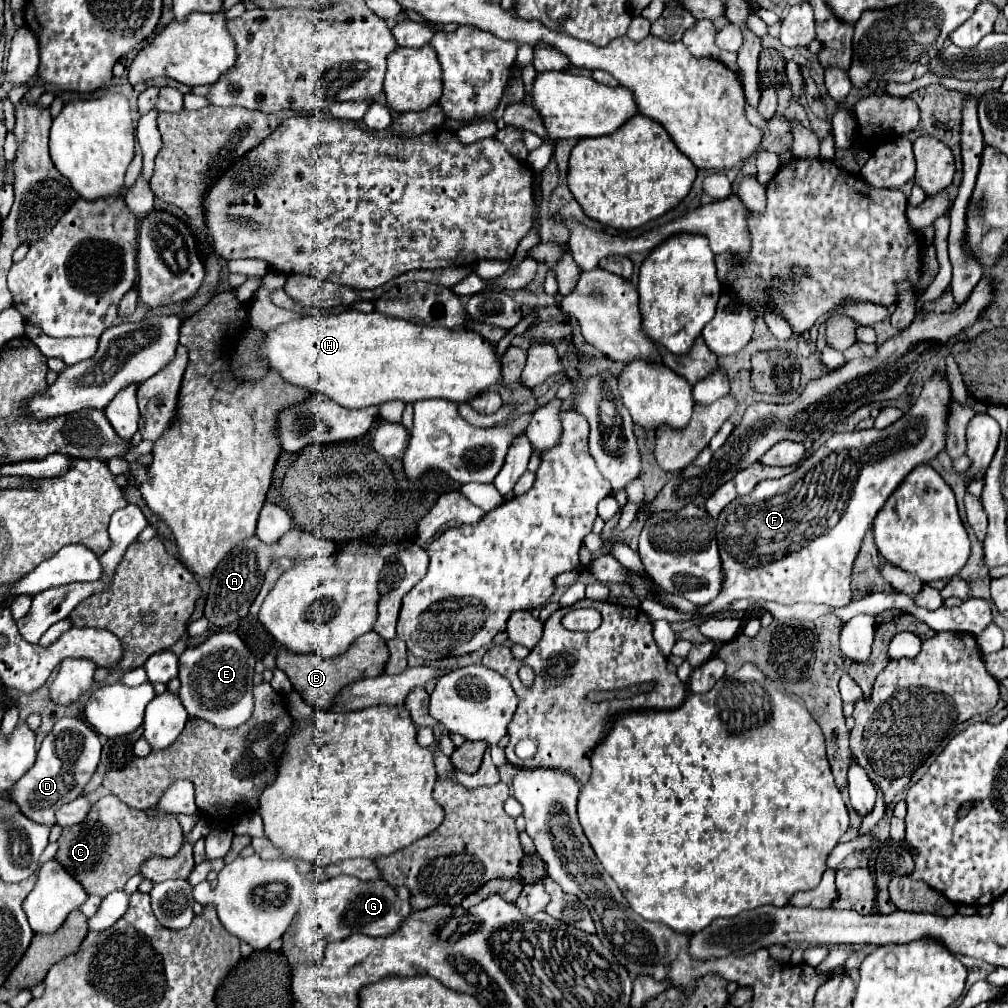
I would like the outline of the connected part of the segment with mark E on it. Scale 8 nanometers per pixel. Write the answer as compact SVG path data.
M216 632L200 646L186 648L180 656L180 700L190 716L202 718L222 730L232 730L244 724L254 710L252 676L256 658L250 654L238 634Z

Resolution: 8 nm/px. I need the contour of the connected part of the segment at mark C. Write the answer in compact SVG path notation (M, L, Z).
M110 794L92 806L86 824L82 822L64 828L58 844L60 850L56 860L84 886L90 896L104 898L114 890L122 890L126 880L138 874L148 856L174 856L182 846L182 828L176 814L156 808L154 816L148 816L144 810L134 810L118 796Z

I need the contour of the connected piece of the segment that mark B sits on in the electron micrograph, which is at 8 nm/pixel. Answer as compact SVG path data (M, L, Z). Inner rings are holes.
M366 632L360 638L350 644L350 648L336 656L336 658L320 658L314 652L308 654L294 654L286 648L278 648L276 652L276 666L290 678L296 692L302 694L302 698L314 706L314 708L330 708L332 698L338 694L338 690L354 680L378 676L384 672L384 664L388 662L388 648L384 638L380 638L376 632Z

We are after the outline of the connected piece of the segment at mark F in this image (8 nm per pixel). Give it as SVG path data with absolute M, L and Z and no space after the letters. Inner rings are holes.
M934 374L916 400L916 404L894 424L884 430L854 430L846 434L834 434L828 438L808 460L804 460L794 472L778 478L778 480L762 480L752 494L738 496L734 502L720 512L716 522L716 538L720 546L720 558L726 574L724 588L720 596L702 608L698 616L682 614L674 608L666 608L658 602L646 600L642 602L642 612L654 620L668 622L684 622L694 618L704 618L714 612L724 610L732 600L754 598L768 600L778 604L796 604L796 602L812 602L826 604L832 608L840 608L850 604L850 572L852 564L858 556L864 534L872 528L872 522L888 496L898 488L898 484L908 476L908 472L920 464L932 460L938 452L944 450L944 428L948 418L948 402L950 402L950 384L944 374Z

